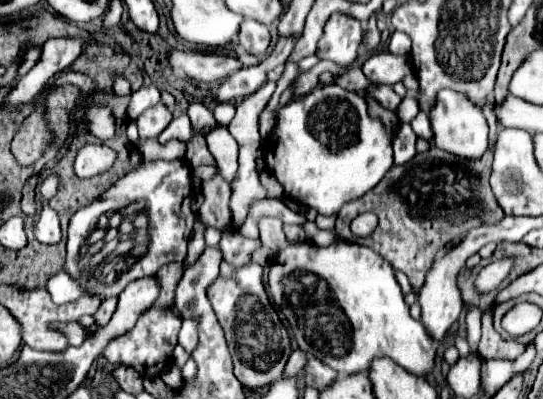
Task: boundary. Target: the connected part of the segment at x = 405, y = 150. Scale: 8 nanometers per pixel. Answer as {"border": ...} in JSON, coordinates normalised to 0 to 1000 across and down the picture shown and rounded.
{"border":[[[735,308],[731,318],[731,338],[724,348],[724,378],[727,378],[727,414],[738,414],[753,398],[764,393],[764,353],[768,353],[768,338],[764,328],[757,323],[753,308]]]}

